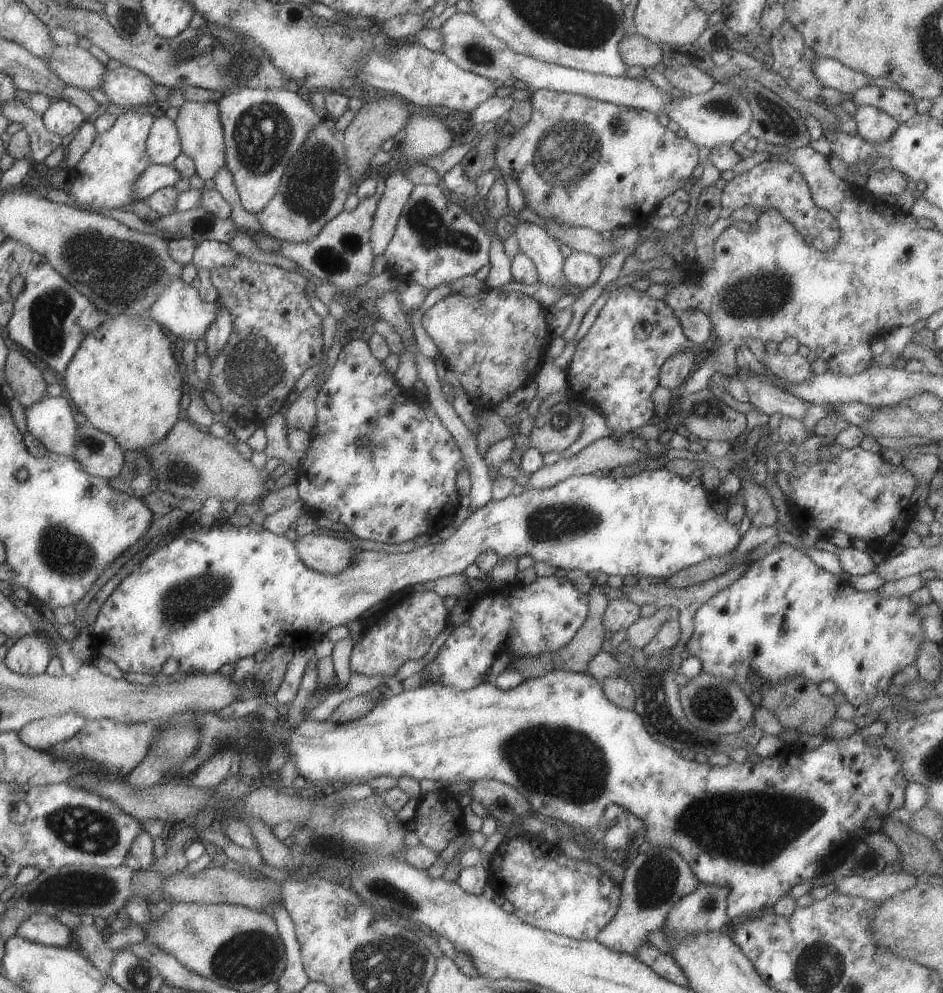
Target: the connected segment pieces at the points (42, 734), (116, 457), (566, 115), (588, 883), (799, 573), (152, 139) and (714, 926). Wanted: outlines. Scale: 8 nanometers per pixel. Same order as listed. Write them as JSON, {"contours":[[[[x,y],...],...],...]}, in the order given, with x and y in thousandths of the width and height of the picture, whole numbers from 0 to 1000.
{"contours":[[[[71,717],[71,719],[58,721],[58,723],[35,725],[35,727],[27,729],[24,733],[20,733],[20,737],[16,737],[16,739],[33,755],[52,757],[56,751],[73,747],[75,741],[80,741],[90,729],[92,729],[90,723],[86,723],[80,717]]],[[[94,425],[86,429],[82,427],[80,455],[75,461],[82,463],[92,477],[111,483],[122,481],[128,475],[133,463],[130,457],[133,453],[113,435],[97,429]]],[[[569,91],[565,93],[565,97],[561,99],[563,103],[563,121],[559,123],[559,127],[555,131],[548,131],[544,137],[529,137],[527,141],[527,153],[525,153],[525,169],[531,171],[531,175],[542,175],[550,185],[548,189],[555,193],[555,201],[557,207],[567,213],[572,220],[586,220],[595,226],[601,228],[612,228],[612,230],[627,230],[631,234],[639,234],[639,232],[650,232],[650,230],[659,230],[656,224],[665,224],[665,226],[690,226],[692,216],[697,213],[699,205],[703,203],[705,197],[709,197],[716,191],[724,191],[726,183],[733,179],[735,169],[739,167],[739,147],[733,145],[729,139],[718,139],[716,133],[709,133],[705,127],[701,127],[697,123],[697,115],[688,113],[688,111],[676,111],[676,109],[665,109],[665,107],[654,107],[654,105],[646,105],[646,103],[635,103],[622,97],[614,97],[614,95],[601,95],[601,93],[586,93],[586,91]]],[[[563,840],[531,846],[521,864],[519,880],[521,898],[533,900],[544,910],[544,920],[550,928],[597,945],[631,947],[652,924],[659,908],[659,892],[635,872],[606,866],[593,852]]],[[[826,546],[813,560],[796,566],[794,574],[784,584],[739,612],[729,657],[741,663],[743,677],[779,687],[801,713],[807,711],[807,697],[794,687],[794,677],[801,677],[818,689],[826,689],[839,681],[854,681],[866,689],[881,683],[896,699],[898,707],[911,713],[924,703],[938,701],[949,677],[968,671],[972,649],[981,647],[977,640],[977,624],[968,620],[972,610],[964,600],[936,604],[930,596],[932,594],[909,596],[892,582],[866,572],[856,562],[854,554]]],[[[175,115],[164,117],[154,147],[162,167],[181,167],[181,163],[194,153],[188,127]]],[[[741,890],[731,902],[724,902],[709,916],[705,935],[714,939],[762,939],[773,928],[771,922],[771,894]]]]}

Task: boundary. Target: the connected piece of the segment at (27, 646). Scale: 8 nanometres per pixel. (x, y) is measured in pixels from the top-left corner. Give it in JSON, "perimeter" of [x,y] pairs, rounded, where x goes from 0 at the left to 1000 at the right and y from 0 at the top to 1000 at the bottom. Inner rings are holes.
{"perimeter":[[[39,636],[37,640],[24,640],[7,649],[7,661],[3,669],[18,681],[48,679],[50,667],[56,663],[50,640]]]}

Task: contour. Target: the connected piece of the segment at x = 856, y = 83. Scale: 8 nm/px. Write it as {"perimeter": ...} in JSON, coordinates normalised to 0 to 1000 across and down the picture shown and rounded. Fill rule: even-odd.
{"perimeter":[[[862,58],[860,62],[860,73],[864,81],[873,85],[873,89],[883,89],[892,95],[905,95],[911,89],[919,87],[919,77],[913,73],[907,73],[898,68],[896,64],[883,60],[883,58]]]}

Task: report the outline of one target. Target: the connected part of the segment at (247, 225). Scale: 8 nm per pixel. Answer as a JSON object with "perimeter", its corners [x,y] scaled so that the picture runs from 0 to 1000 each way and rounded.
{"perimeter":[[[234,169],[228,175],[226,185],[228,185],[228,191],[232,191],[232,195],[245,205],[245,220],[247,220],[247,224],[249,224],[251,230],[256,230],[258,234],[264,234],[264,236],[279,234],[277,228],[275,228],[275,224],[273,224],[273,220],[270,220],[270,216],[264,216],[260,209],[256,209],[256,201],[253,201],[247,177],[243,175],[241,169]]]}

